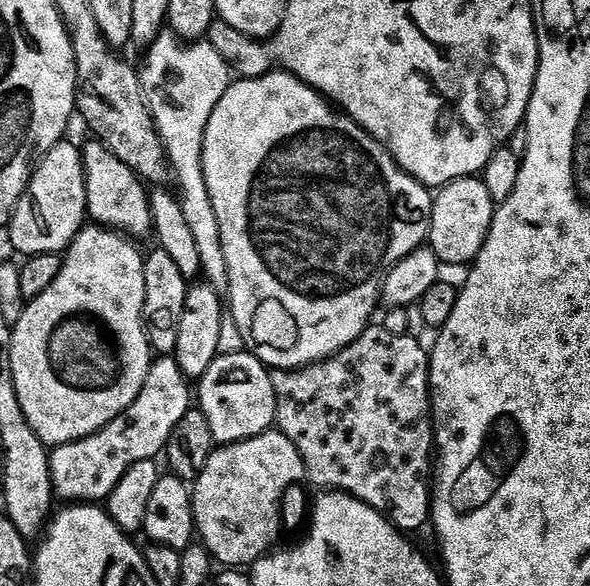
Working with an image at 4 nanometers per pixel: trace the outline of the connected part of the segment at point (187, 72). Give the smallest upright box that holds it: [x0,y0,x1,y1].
[140,29,233,298]

